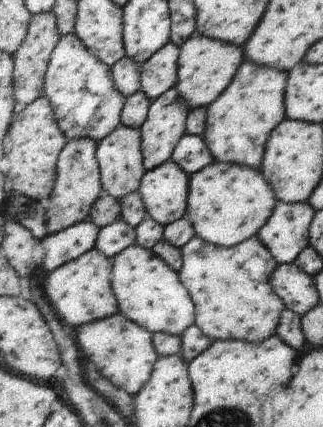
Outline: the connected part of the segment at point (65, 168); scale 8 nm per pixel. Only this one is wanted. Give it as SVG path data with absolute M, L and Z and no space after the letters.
M71 139L59 155L57 163L57 181L50 198L41 204L47 211L47 225L51 233L58 233L76 223L90 220L94 203L104 192L101 167L97 159L99 142L95 139Z

